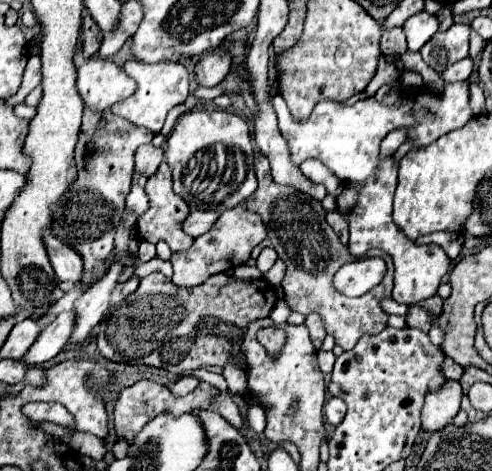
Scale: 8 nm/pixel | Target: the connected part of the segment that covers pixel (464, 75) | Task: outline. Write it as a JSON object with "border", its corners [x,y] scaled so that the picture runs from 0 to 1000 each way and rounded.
{"border":[[[941,123],[917,140],[909,140],[900,149],[900,170],[904,174],[933,174],[933,170],[949,170],[953,157],[961,149],[961,127],[957,123]]]}

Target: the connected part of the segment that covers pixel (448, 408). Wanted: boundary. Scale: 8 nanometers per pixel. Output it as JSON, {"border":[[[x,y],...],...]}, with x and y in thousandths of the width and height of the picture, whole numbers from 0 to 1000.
{"border":[[[909,807],[909,820],[900,820],[900,828],[868,837],[860,862],[860,913],[864,917],[900,913],[929,883],[937,845],[941,828],[929,807]]]}

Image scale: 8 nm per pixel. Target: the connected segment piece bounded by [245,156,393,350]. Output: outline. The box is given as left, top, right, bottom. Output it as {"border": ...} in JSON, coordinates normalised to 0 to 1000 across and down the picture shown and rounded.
{"border":[[[530,331],[518,340],[518,365],[522,365],[526,399],[518,403],[514,416],[498,425],[498,433],[506,446],[530,454],[535,471],[543,476],[543,505],[526,522],[518,522],[518,531],[526,535],[539,522],[555,522],[567,548],[583,561],[583,582],[571,607],[575,620],[604,641],[604,650],[591,650],[591,658],[612,662],[620,671],[632,662],[652,667],[661,684],[661,701],[669,709],[681,709],[681,722],[697,743],[713,743],[726,730],[726,718],[738,709],[770,709],[787,692],[787,675],[791,675],[791,667],[774,654],[774,637],[795,633],[799,620],[795,544],[770,539],[787,556],[787,582],[774,603],[730,633],[697,628],[689,616],[681,616],[677,586],[697,561],[713,556],[713,544],[705,539],[705,527],[693,522],[673,480],[665,480],[657,437],[640,420],[608,403],[591,403],[587,395],[559,391],[543,335]]]}

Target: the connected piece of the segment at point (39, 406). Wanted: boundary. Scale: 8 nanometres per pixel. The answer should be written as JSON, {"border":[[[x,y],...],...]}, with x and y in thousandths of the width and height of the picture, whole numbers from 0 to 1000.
{"border":[[[55,854],[47,858],[43,875],[59,892],[100,892],[136,909],[152,900],[152,887],[136,875],[136,866],[124,858],[108,858],[108,854]]]}

